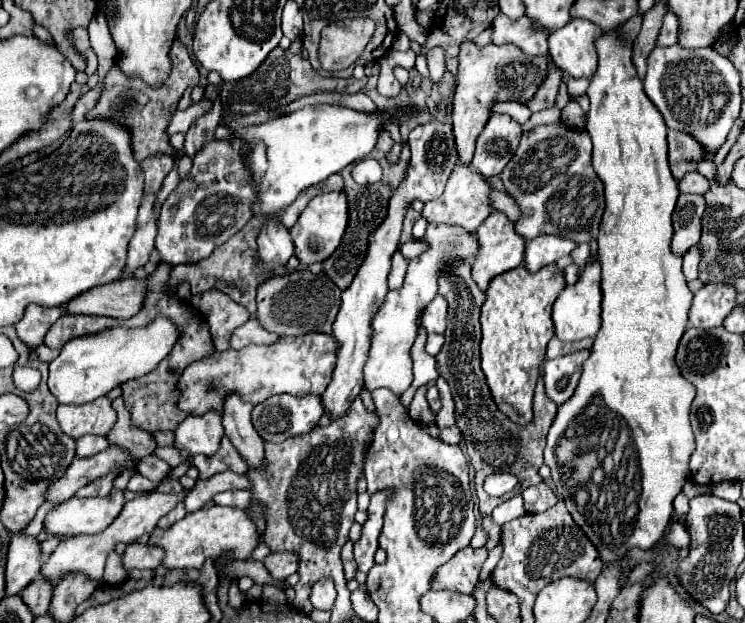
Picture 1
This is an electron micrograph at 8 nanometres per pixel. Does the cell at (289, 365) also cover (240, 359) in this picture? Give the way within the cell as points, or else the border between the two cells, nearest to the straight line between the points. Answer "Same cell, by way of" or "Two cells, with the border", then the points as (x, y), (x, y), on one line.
Same cell, by way of (265, 363)

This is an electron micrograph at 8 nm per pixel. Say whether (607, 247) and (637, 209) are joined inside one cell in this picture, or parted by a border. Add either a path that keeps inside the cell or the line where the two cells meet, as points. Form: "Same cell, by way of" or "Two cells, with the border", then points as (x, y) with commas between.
Same cell, by way of (622, 225)

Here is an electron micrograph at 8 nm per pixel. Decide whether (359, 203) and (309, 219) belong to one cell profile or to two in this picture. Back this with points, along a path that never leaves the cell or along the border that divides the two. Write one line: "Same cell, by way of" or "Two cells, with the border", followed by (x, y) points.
Two cells, with the border (323, 263), (336, 251), (336, 248), (340, 247), (344, 234), (347, 232), (348, 229), (348, 197), (346, 196), (346, 193), (343, 191)

